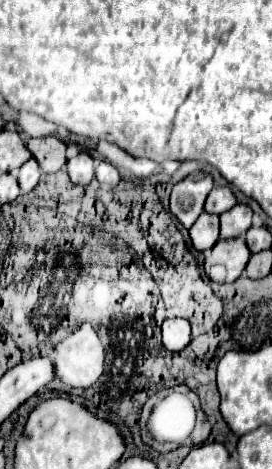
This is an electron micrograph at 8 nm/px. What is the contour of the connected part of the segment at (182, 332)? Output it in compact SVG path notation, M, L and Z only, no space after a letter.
M166 319L162 323L162 345L168 351L182 351L190 343L190 323L186 319Z

